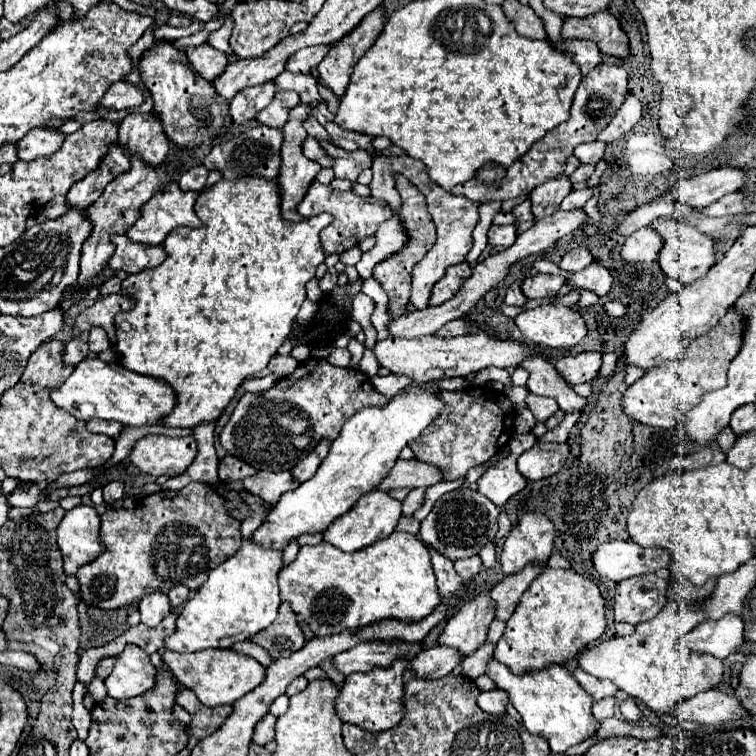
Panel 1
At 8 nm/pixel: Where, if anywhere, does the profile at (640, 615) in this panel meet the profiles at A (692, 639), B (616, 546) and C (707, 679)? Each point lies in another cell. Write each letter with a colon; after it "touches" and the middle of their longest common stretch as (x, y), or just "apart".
A: apart
B: touches (635, 576)
C: touches (655, 614)

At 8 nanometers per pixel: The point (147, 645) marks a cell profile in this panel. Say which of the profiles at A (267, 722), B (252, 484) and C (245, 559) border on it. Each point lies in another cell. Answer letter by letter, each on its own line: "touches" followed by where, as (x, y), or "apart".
A: apart
B: apart
C: touches (170, 633)

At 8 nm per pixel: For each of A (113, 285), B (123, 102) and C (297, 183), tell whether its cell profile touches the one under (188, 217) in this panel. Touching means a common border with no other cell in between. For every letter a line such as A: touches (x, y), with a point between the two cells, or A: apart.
A: apart
B: apart
C: apart

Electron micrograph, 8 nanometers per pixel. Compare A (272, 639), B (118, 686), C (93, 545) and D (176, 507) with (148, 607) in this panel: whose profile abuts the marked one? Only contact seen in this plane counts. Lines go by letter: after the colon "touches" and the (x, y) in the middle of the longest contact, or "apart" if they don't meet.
A: apart
B: apart
C: apart
D: touches (151, 592)

